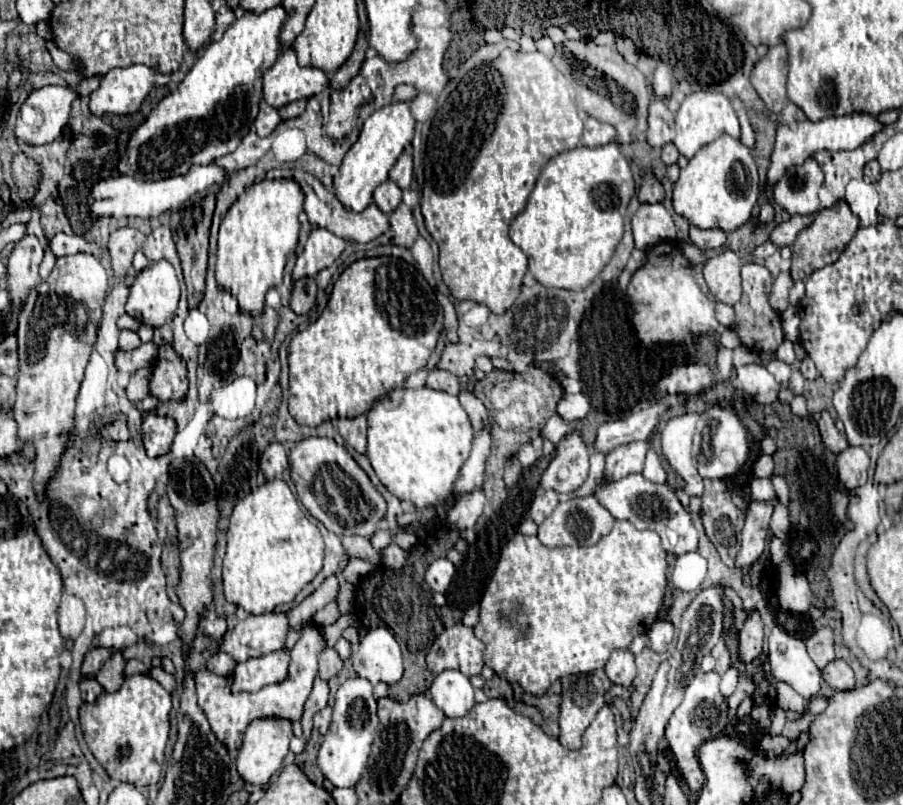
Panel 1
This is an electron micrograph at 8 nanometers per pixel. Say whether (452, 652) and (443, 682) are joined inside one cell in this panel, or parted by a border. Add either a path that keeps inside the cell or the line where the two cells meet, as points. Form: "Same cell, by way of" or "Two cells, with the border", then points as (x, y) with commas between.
Two cells, with the border (432, 675), (441, 673), (442, 671), (447, 671), (448, 669), (453, 669), (461, 671), (462, 673), (464, 673), (464, 675), (467, 675), (470, 678)

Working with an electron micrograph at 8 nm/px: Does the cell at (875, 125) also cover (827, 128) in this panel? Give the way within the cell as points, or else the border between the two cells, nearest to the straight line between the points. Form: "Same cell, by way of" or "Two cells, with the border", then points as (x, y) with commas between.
Same cell, by way of (869, 128)

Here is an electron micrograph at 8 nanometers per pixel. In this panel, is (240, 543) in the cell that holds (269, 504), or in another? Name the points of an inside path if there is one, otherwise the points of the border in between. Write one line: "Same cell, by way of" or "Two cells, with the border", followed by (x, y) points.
Same cell, by way of (254, 524)

